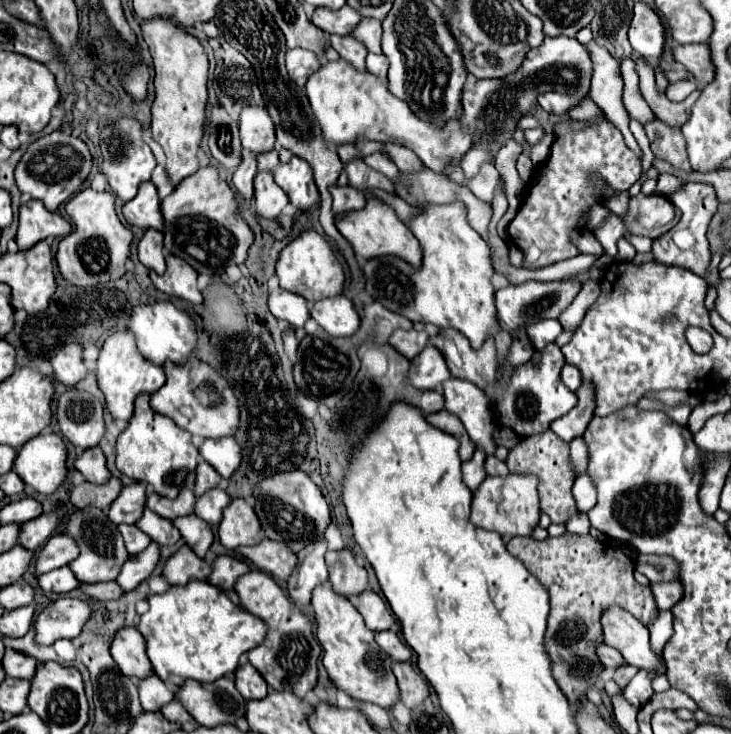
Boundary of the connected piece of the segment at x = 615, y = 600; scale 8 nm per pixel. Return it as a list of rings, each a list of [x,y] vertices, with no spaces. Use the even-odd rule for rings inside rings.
[[[565,532],[560,537],[547,537],[546,541],[514,537],[508,541],[508,551],[534,573],[550,595],[544,647],[552,661],[552,675],[558,681],[560,691],[576,709],[586,695],[586,689],[602,671],[602,663],[598,661],[598,655],[594,655],[594,647],[602,641],[602,611],[612,605],[626,607],[642,625],[650,625],[650,621],[658,617],[652,589],[650,585],[636,583],[634,561],[626,553],[606,547],[590,535]]]

